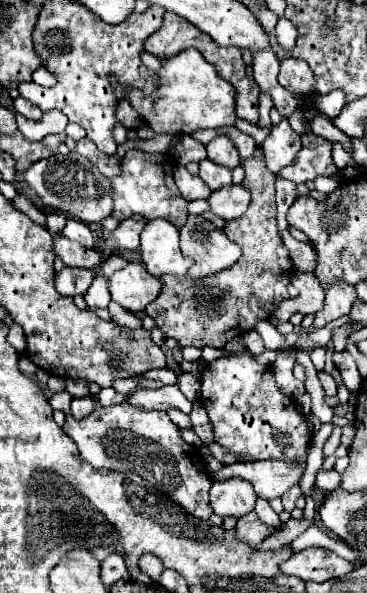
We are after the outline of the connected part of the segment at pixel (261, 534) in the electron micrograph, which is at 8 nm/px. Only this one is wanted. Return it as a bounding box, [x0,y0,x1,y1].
[237,512,283,546]

